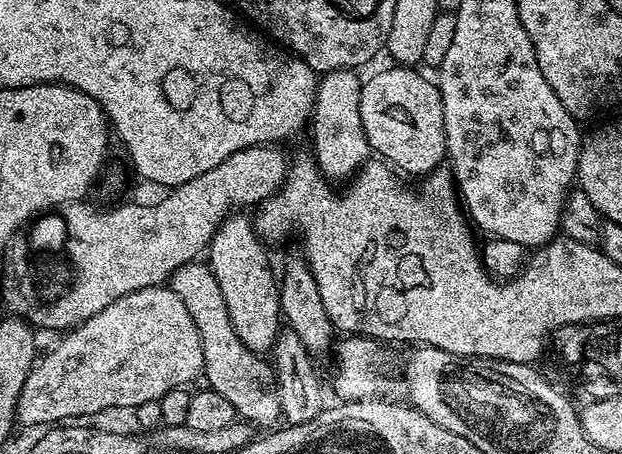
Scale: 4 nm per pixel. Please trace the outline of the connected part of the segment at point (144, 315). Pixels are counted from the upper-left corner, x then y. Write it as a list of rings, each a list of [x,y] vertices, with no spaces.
[[[167,285],[151,286],[130,292],[114,304],[106,304],[102,312],[90,316],[81,326],[72,326],[48,355],[41,357],[26,376],[26,384],[18,396],[16,422],[24,426],[47,427],[65,420],[83,420],[89,414],[115,405],[136,407],[147,401],[160,401],[171,390],[187,387],[201,377],[202,340],[186,304]]]

